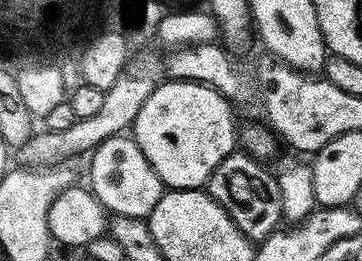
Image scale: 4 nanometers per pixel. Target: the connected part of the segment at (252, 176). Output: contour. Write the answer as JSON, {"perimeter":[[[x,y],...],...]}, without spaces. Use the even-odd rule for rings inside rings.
{"perimeter":[[[235,151],[226,156],[212,171],[212,175],[204,186],[207,193],[240,227],[240,231],[251,243],[261,243],[268,235],[272,235],[275,229],[283,224],[281,211],[281,191],[278,186],[278,178],[273,172],[265,169],[259,158],[251,157],[245,151]]]}

